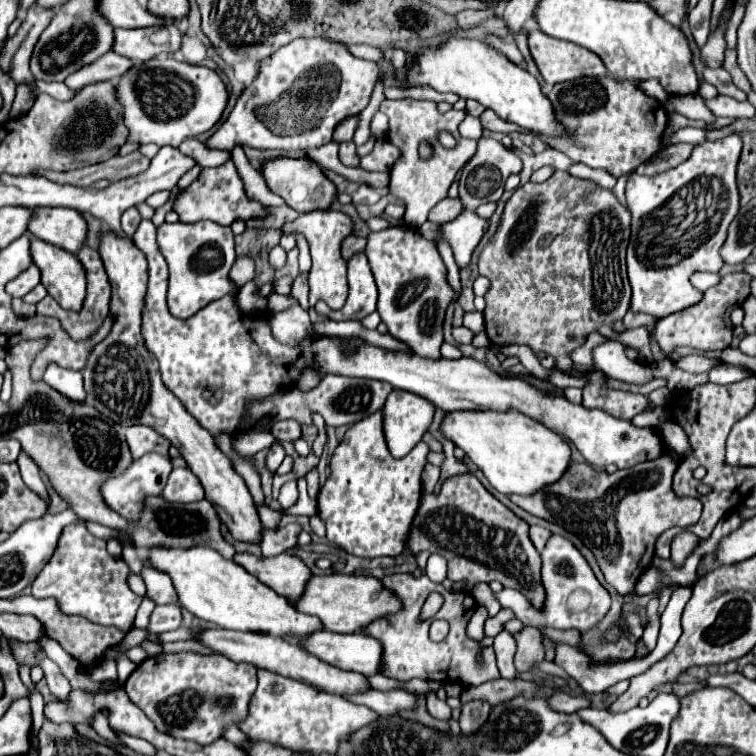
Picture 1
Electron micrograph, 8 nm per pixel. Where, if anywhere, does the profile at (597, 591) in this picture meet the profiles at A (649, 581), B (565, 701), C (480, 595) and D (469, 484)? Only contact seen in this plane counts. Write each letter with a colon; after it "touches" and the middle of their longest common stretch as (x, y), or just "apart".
A: apart
B: apart
C: touches (496, 600)
D: touches (542, 585)

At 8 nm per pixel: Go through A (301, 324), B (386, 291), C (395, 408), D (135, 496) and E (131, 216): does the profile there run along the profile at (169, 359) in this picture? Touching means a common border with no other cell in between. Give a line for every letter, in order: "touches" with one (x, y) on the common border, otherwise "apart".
A: touches (286, 342)
B: touches (423, 355)
C: touches (417, 395)
D: apart
E: touches (136, 228)

